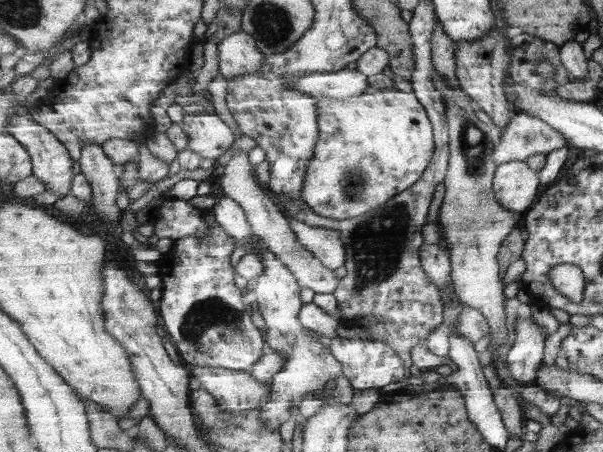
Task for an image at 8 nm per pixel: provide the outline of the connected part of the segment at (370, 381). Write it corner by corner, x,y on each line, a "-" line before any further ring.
339,337
329,340
328,343
333,356
344,364
344,376
351,382
350,385
354,390
380,389
391,382
401,382
407,374
403,359
397,355
397,350
387,343

